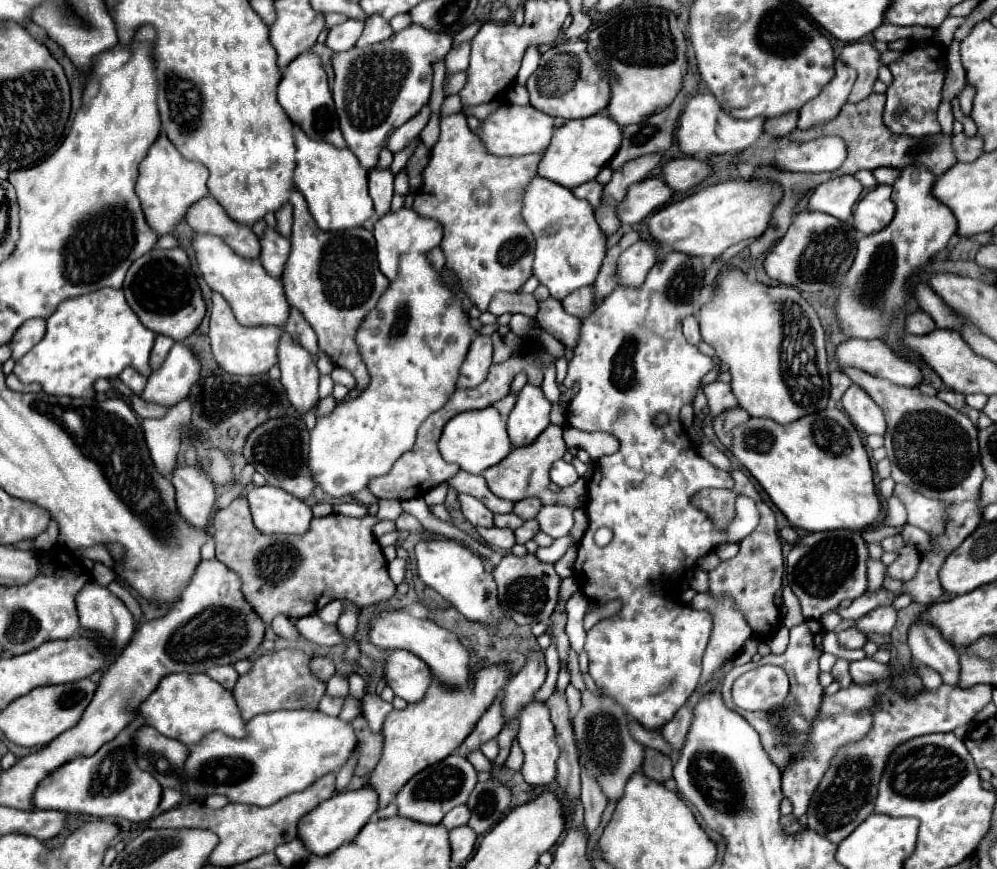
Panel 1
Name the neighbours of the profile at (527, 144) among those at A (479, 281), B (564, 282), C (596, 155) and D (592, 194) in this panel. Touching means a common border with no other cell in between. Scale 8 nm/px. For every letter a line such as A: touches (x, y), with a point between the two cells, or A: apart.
A: touches (501, 155)
B: apart
C: touches (550, 140)
D: apart

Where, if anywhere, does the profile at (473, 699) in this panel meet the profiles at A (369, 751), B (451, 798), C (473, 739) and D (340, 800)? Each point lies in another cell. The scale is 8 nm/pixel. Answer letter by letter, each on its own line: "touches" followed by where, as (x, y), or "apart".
A: touches (380, 752)
B: touches (420, 771)
C: touches (478, 720)
D: touches (376, 795)

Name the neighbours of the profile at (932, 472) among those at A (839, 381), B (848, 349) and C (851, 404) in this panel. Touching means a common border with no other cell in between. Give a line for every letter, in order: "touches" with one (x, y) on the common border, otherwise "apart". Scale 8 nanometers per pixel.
A: touches (846, 375)
B: touches (879, 376)
C: touches (875, 402)

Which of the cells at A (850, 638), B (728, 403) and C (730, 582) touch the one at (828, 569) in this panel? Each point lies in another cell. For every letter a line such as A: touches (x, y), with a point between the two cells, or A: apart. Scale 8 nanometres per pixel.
A: apart
B: apart
C: touches (783, 572)

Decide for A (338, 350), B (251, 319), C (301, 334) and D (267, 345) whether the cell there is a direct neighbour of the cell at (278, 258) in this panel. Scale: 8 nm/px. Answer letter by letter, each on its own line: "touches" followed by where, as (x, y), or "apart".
A: touches (287, 259)
B: touches (267, 271)
C: apart
D: apart

